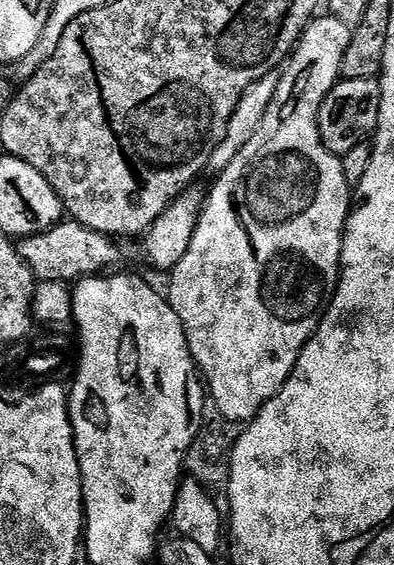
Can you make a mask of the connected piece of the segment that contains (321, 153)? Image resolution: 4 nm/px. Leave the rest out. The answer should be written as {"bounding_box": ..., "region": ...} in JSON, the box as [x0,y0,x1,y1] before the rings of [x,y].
{"bounding_box":[167,16,352,424],"region":[[[330,16],[314,17],[313,21],[305,27],[301,34],[301,39],[294,46],[292,54],[289,55],[280,71],[275,88],[275,96],[263,116],[263,124],[243,144],[243,152],[231,160],[229,167],[220,171],[216,175],[217,183],[213,190],[208,191],[205,199],[205,206],[201,210],[201,219],[195,228],[195,236],[191,236],[191,248],[187,248],[187,256],[179,260],[179,264],[168,275],[169,290],[167,297],[171,308],[179,316],[179,320],[185,329],[185,335],[189,341],[189,351],[193,357],[196,369],[205,373],[205,378],[209,381],[207,385],[208,393],[216,402],[218,412],[227,421],[248,424],[252,422],[254,416],[261,411],[265,403],[270,402],[283,388],[283,384],[291,376],[303,348],[309,343],[310,338],[319,328],[321,317],[325,314],[325,309],[331,304],[331,300],[337,291],[337,281],[341,279],[341,245],[345,239],[345,221],[349,219],[351,209],[351,182],[345,175],[345,166],[338,155],[333,154],[323,144],[319,136],[319,108],[323,100],[333,91],[341,78],[341,65],[343,56],[347,56],[347,44],[351,44],[352,29],[343,24],[342,21]]]}

